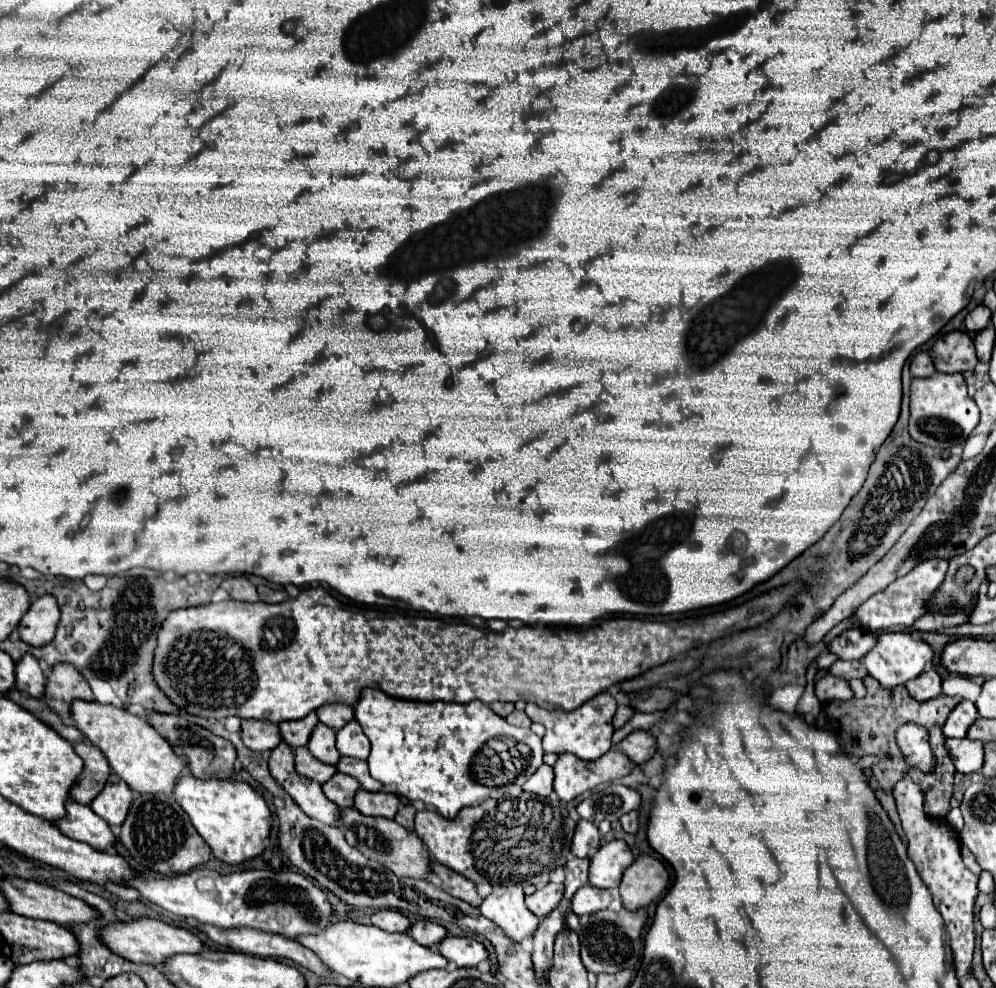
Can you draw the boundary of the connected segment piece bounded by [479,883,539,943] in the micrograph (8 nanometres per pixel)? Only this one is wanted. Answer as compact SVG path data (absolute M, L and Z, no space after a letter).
M519 883L493 887L491 895L483 899L479 909L517 943L533 933L539 925L539 917L533 917L523 903L523 887Z

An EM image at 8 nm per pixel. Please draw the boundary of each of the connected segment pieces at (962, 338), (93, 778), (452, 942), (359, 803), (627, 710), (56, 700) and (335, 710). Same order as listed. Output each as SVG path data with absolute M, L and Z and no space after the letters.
M949 331L939 337L931 349L931 357L939 373L965 373L977 365L973 341L963 331Z
M75 743L75 753L83 759L85 767L81 771L81 775L77 777L75 785L71 787L71 799L89 805L93 801L93 797L103 789L107 775L109 775L109 763L105 759L105 755L93 747L93 745L85 745L85 743Z
M451 935L439 943L439 953L457 967L477 967L481 961L489 957L489 951L477 939L451 937Z
M359 789L355 793L355 809L361 811L363 815L393 819L399 809L399 797L395 793L385 793L385 791L371 793L371 791Z
M619 705L617 713L615 713L615 717L613 717L613 727L615 727L615 729L623 727L633 715L635 715L635 709L633 709L631 705Z
M65 663L53 665L45 683L43 701L51 709L55 709L65 723L71 723L69 703L73 699L85 699L85 701L93 699L87 681L81 677L81 673L77 673L77 669L73 669L73 665L65 665Z
M321 705L321 709L317 709L317 717L333 731L339 731L355 715L353 715L353 707L349 705Z

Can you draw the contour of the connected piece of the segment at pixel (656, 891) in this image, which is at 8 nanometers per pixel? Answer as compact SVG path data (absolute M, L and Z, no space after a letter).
M639 855L625 871L623 881L619 885L619 893L623 905L629 911L637 911L653 901L659 901L665 895L667 887L669 887L667 867L651 855Z

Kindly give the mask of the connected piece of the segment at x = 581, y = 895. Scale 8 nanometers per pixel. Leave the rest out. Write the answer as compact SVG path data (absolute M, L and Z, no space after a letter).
M593 885L581 887L571 901L571 909L575 915L591 915L595 911L607 909L611 903L611 895L605 889L597 889Z

